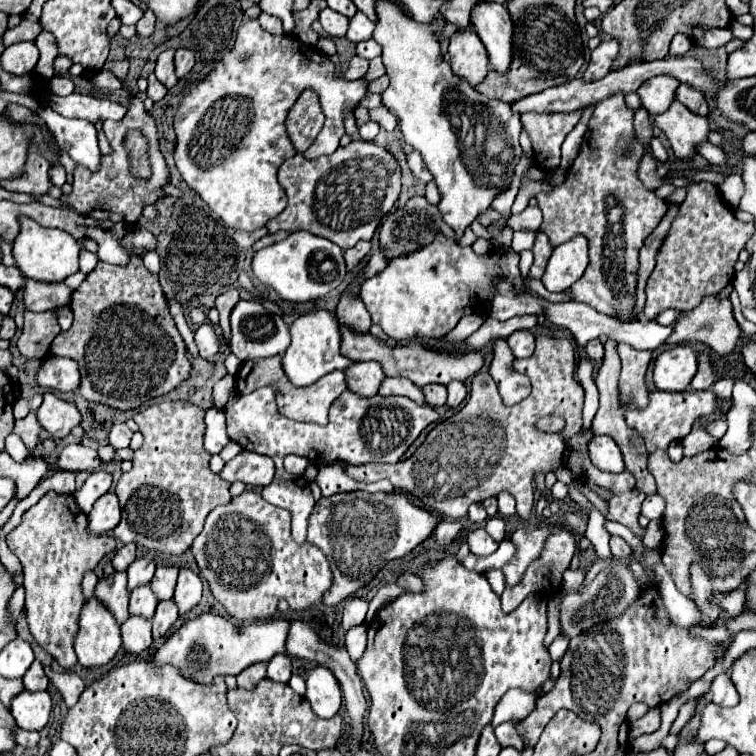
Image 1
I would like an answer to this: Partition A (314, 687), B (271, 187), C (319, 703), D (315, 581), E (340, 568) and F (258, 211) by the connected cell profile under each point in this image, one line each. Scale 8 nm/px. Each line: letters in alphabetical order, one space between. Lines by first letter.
A C
B F
D
E

